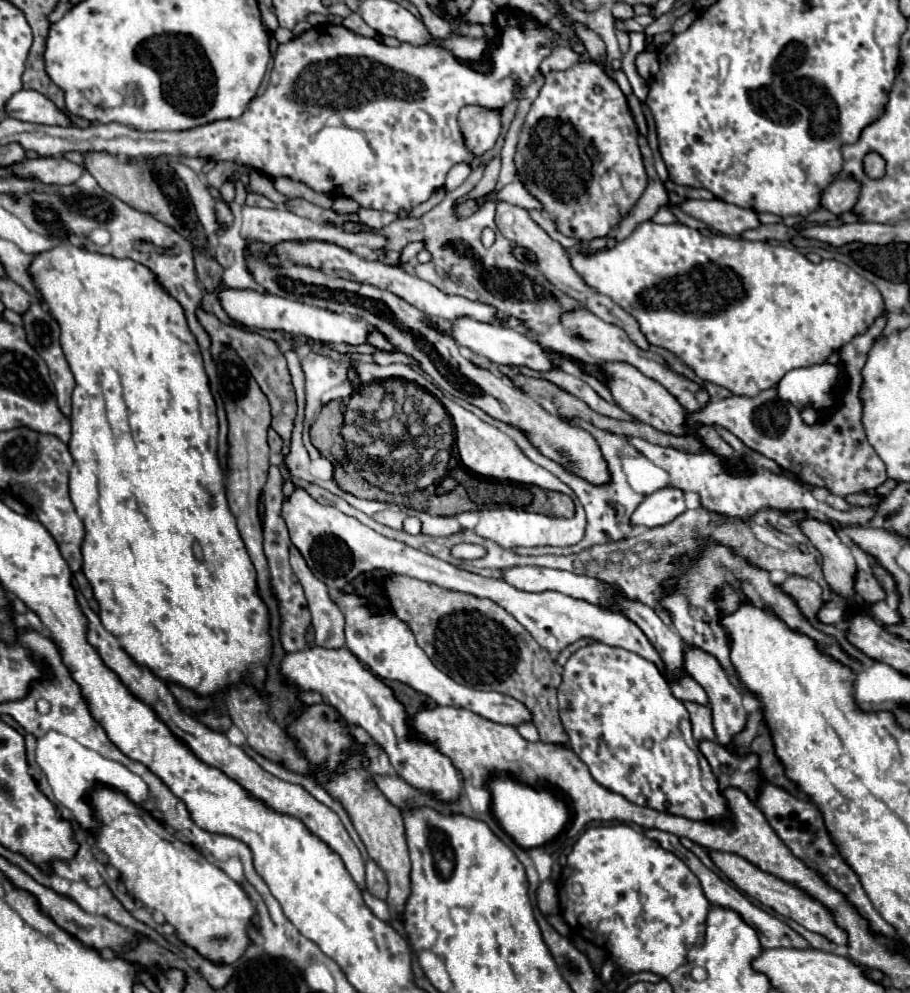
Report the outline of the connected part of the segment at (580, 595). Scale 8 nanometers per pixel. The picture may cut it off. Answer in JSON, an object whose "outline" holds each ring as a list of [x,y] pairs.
{"outline":[[[506,567],[500,569],[500,579],[506,579],[512,587],[520,591],[558,591],[574,599],[582,599],[588,603],[608,603],[612,589],[592,577],[576,575],[560,569],[546,567]]]}

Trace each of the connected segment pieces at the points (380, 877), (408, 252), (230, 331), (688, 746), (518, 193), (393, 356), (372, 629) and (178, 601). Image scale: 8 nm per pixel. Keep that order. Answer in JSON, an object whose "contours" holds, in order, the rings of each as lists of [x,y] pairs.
{"contours":[[[[374,861],[366,863],[366,885],[368,885],[368,891],[374,897],[386,899],[386,895],[388,895],[388,881],[386,881],[384,871]]],[[[410,243],[410,245],[402,251],[402,255],[400,255],[400,263],[402,263],[402,265],[412,263],[412,261],[414,261],[414,257],[416,257],[416,253],[418,253],[422,247],[424,247],[422,243]]],[[[202,309],[196,311],[196,317],[198,317],[200,325],[206,329],[206,333],[210,335],[210,341],[212,341],[210,353],[212,353],[214,361],[218,359],[218,355],[222,351],[226,351],[226,347],[234,349],[242,357],[242,361],[248,367],[250,375],[254,375],[254,379],[260,385],[262,393],[270,401],[270,407],[272,407],[272,429],[284,439],[284,443],[288,443],[290,433],[292,433],[292,425],[294,425],[294,417],[296,417],[296,397],[294,397],[294,389],[292,389],[292,383],[290,383],[290,373],[286,369],[286,359],[284,359],[282,351],[278,349],[278,345],[272,339],[266,339],[266,337],[262,337],[258,333],[242,331],[241,328],[224,325],[222,321],[218,321],[216,315],[206,313]]],[[[592,643],[578,649],[564,665],[562,685],[558,689],[560,719],[570,737],[574,753],[590,767],[590,773],[602,787],[626,797],[632,803],[686,817],[692,821],[726,821],[730,807],[720,791],[710,763],[698,751],[698,741],[692,735],[690,715],[682,701],[674,699],[668,681],[658,667],[632,651]]],[[[520,181],[506,185],[500,193],[496,193],[496,191],[488,193],[488,199],[490,201],[506,201],[506,203],[512,203],[512,205],[518,205],[524,209],[542,209],[542,205],[524,189],[524,185]]],[[[374,353],[374,361],[378,365],[390,365],[390,363],[406,363],[406,360],[415,366],[419,366],[419,363],[415,361],[412,357],[406,355],[405,353]]],[[[344,595],[342,597],[342,607],[346,609],[346,647],[362,659],[374,673],[378,673],[384,679],[396,679],[400,683],[406,683],[414,687],[420,693],[426,693],[432,697],[438,705],[450,705],[450,707],[462,707],[470,709],[476,715],[490,719],[494,723],[504,723],[504,725],[520,725],[524,721],[532,721],[528,709],[502,693],[496,691],[476,691],[468,689],[464,685],[458,685],[452,681],[448,675],[444,675],[440,669],[434,667],[434,663],[426,657],[426,653],[416,645],[412,631],[408,629],[406,623],[402,623],[394,613],[386,615],[372,615],[366,607],[366,601],[356,595]]],[[[38,209],[38,217],[48,223],[60,237],[62,245],[40,253],[32,265],[30,273],[34,277],[36,287],[42,291],[44,301],[48,303],[54,319],[60,325],[60,343],[74,373],[76,387],[72,393],[72,439],[68,443],[70,453],[74,457],[74,465],[70,467],[70,497],[84,523],[84,541],[82,541],[82,555],[84,565],[82,571],[86,579],[92,583],[94,597],[100,603],[100,619],[102,625],[118,639],[118,643],[130,653],[130,657],[138,663],[148,667],[154,675],[162,677],[164,681],[174,681],[184,687],[194,689],[200,695],[214,695],[224,691],[230,683],[248,681],[254,687],[262,689],[264,681],[264,665],[270,659],[270,637],[268,637],[268,609],[256,593],[256,571],[246,553],[246,547],[240,539],[236,519],[232,517],[226,501],[224,489],[224,475],[218,465],[216,457],[216,437],[218,437],[218,419],[216,419],[216,405],[210,393],[208,377],[204,373],[202,355],[194,335],[186,325],[186,317],[178,301],[174,301],[156,281],[154,273],[130,259],[116,259],[100,253],[90,253],[82,247],[74,247],[66,241],[62,227],[54,223],[54,215],[50,211]]]]}

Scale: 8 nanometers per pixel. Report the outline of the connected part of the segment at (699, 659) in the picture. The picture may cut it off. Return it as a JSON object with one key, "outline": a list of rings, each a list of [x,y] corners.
{"outline":[[[686,647],[684,661],[686,661],[688,675],[692,679],[696,679],[704,687],[704,691],[708,693],[710,709],[712,709],[712,717],[714,717],[714,731],[716,731],[718,743],[724,745],[726,749],[734,751],[732,741],[738,735],[738,731],[742,731],[742,727],[746,727],[746,711],[742,707],[742,691],[738,689],[738,685],[734,685],[730,681],[728,673],[720,667],[720,663],[710,653],[704,653],[704,651],[694,649],[694,647]]]}

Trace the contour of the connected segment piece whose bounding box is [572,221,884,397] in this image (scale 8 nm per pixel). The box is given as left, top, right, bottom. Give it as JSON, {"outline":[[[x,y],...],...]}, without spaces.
{"outline":[[[652,221],[640,223],[634,229],[634,233],[630,237],[626,237],[622,243],[616,243],[614,249],[604,249],[596,255],[590,255],[590,257],[584,257],[584,255],[576,253],[572,257],[572,267],[580,273],[580,277],[592,289],[610,297],[616,305],[620,305],[626,313],[630,313],[638,321],[638,325],[642,327],[642,333],[646,335],[650,345],[656,345],[656,347],[662,347],[662,349],[668,349],[670,353],[674,353],[702,381],[712,381],[712,383],[728,389],[734,395],[746,395],[746,397],[754,397],[760,391],[774,387],[786,371],[792,371],[796,367],[810,367],[810,365],[826,361],[832,351],[850,343],[852,337],[864,333],[874,323],[874,319],[880,313],[884,313],[884,301],[882,301],[880,291],[870,281],[862,279],[856,271],[852,271],[850,267],[846,267],[840,261],[820,261],[816,265],[816,263],[810,263],[796,249],[788,249],[788,247],[782,247],[782,245],[770,245],[770,243],[762,243],[762,241],[732,239],[732,237],[726,237],[726,235],[704,237],[700,231],[678,225],[678,223],[672,223],[672,225],[656,225]]]}

